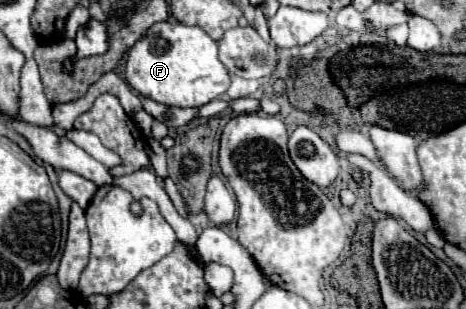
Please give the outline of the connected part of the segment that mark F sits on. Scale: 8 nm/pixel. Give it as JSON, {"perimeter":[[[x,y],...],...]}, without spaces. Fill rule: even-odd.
{"perimeter":[[[170,21],[154,23],[128,51],[126,81],[140,95],[168,107],[202,107],[222,97],[230,85],[228,71],[218,59],[218,43],[200,27]]]}

